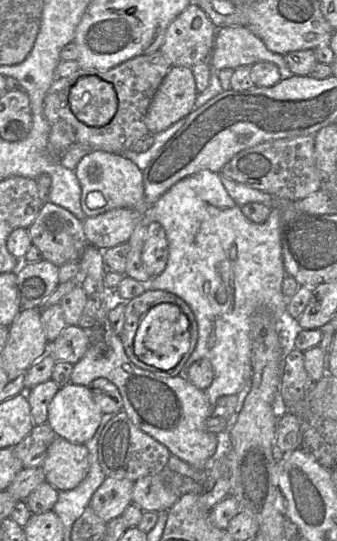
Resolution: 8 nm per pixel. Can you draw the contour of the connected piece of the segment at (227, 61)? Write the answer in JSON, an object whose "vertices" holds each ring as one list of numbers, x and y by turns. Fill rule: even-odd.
{"vertices":[[245,26,218,28,209,64,214,70,237,69,244,65,268,61,278,66,282,79,292,76,285,55,267,48,262,39]]}

